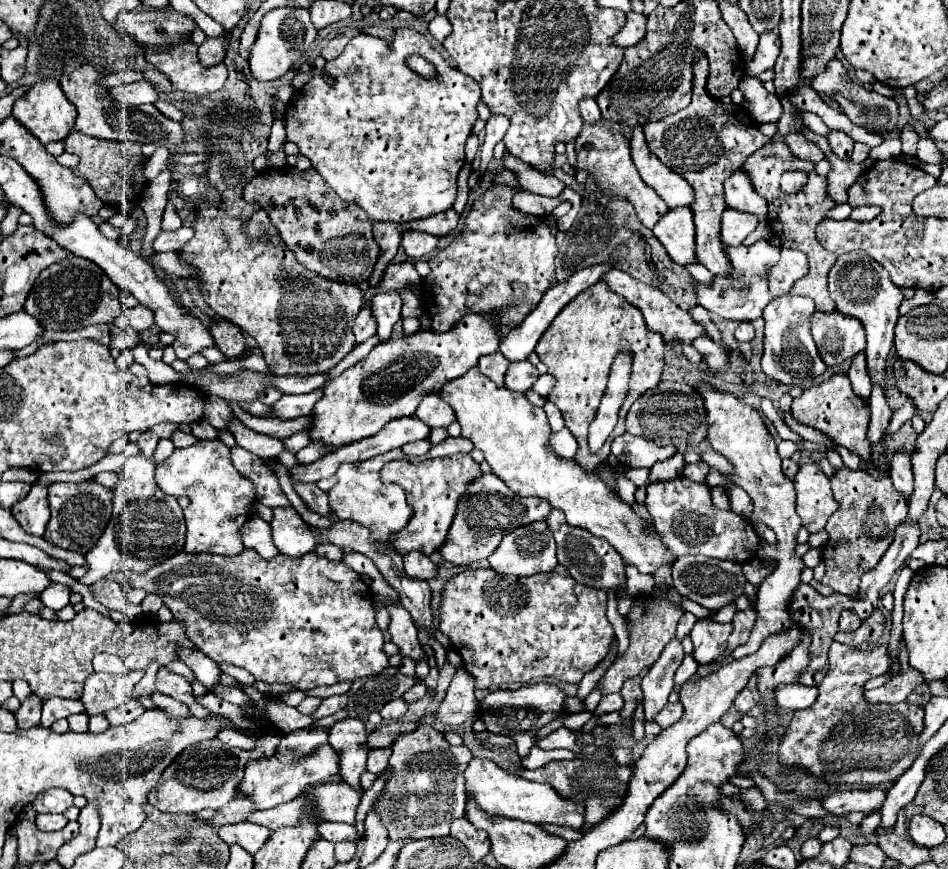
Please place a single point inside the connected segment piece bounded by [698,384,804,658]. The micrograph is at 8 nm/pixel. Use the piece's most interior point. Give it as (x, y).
(736, 431)

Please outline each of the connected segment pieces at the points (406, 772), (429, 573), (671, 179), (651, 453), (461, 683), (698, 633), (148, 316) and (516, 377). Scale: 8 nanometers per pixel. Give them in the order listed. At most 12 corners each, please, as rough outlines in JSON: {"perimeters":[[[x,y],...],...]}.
{"perimeters":[[[430,724],[392,744],[378,804],[390,840],[438,838],[466,812],[472,752]],[[422,552],[404,556],[404,572],[410,578],[430,580],[438,574]],[[632,128],[630,152],[642,180],[668,208],[690,206],[690,184],[646,148]],[[640,436],[612,440],[612,454],[632,468],[652,468],[674,456],[674,446],[660,448]],[[460,666],[438,708],[446,726],[480,720],[474,676]],[[698,620],[690,632],[694,660],[708,664],[726,650],[732,624]],[[142,304],[124,308],[114,324],[142,332],[154,324],[154,314]],[[528,360],[512,362],[506,388],[526,392],[538,380],[538,370]]]}

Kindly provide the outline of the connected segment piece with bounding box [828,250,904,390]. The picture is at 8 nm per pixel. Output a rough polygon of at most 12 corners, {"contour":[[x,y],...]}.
{"contour":[[866,252],[838,256],[828,274],[836,312],[862,322],[872,384],[886,360],[904,300]]}

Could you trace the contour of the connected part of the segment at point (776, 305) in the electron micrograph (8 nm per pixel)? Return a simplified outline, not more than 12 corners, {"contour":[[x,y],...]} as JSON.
{"contour":[[814,300],[764,308],[762,370],[802,386],[826,364],[810,334]]}

